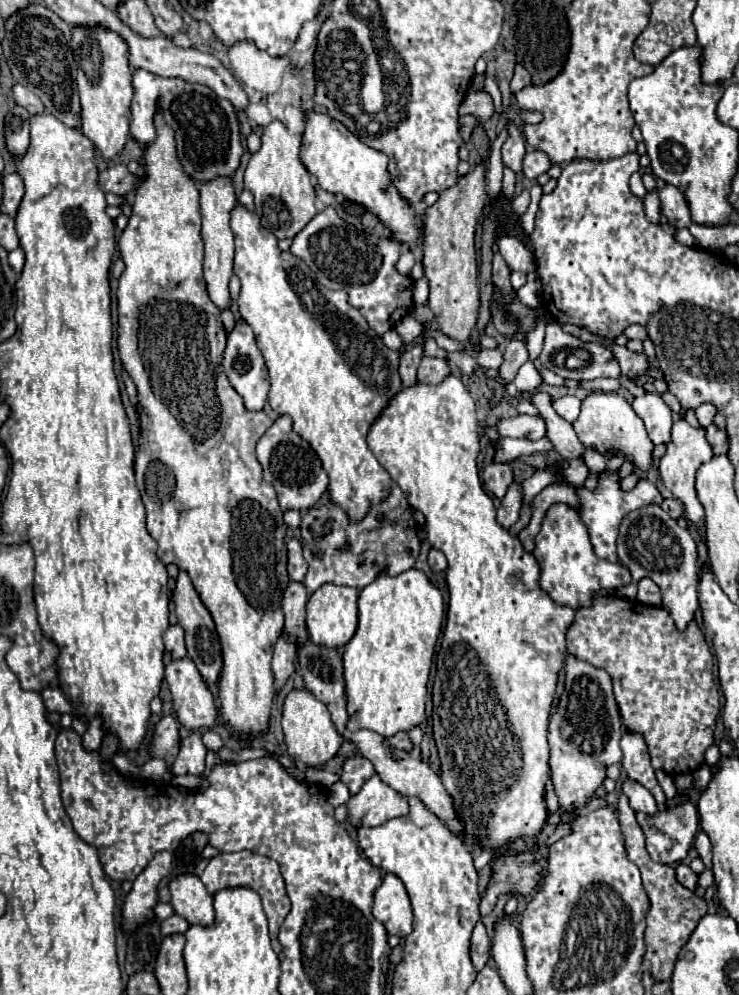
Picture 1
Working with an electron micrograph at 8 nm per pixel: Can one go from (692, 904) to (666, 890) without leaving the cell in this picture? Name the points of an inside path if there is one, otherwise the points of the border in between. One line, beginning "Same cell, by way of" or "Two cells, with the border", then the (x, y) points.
Same cell, by way of (675, 904)

